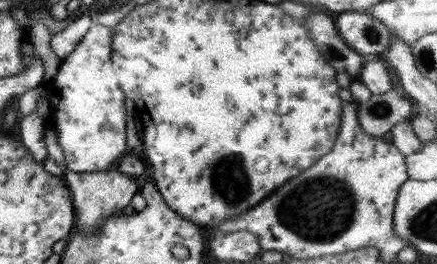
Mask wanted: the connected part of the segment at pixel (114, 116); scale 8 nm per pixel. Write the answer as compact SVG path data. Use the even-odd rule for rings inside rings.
M94 24L75 49L61 60L53 81L42 83L51 107L49 126L57 133L67 170L79 173L111 170L127 151L126 97L113 71L111 34L113 29Z

